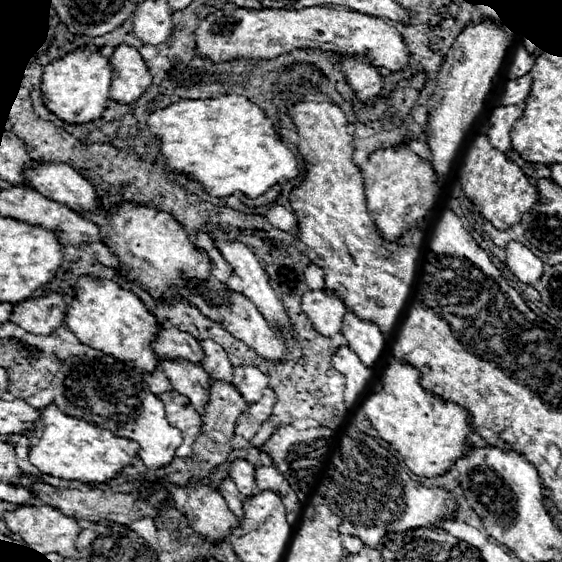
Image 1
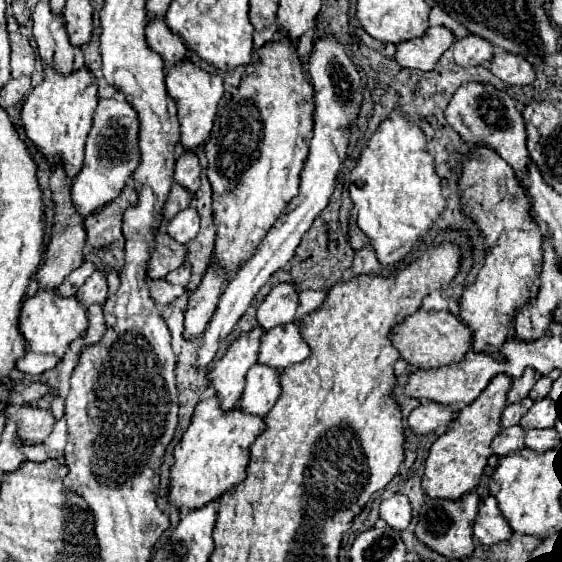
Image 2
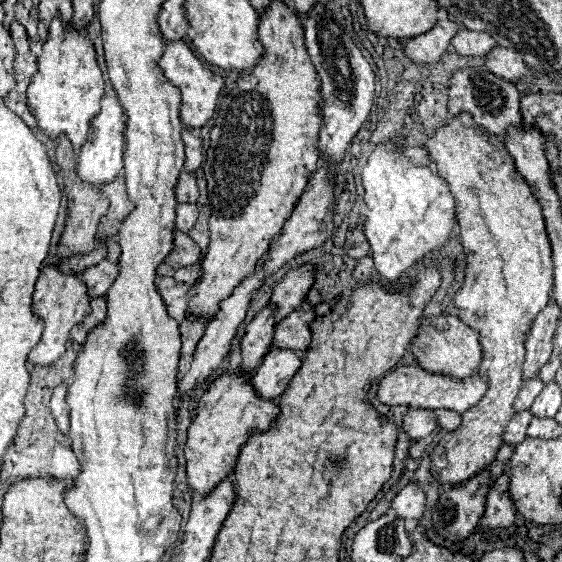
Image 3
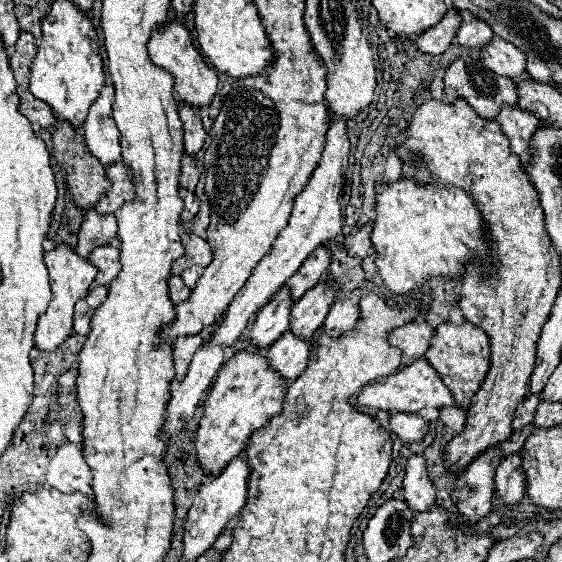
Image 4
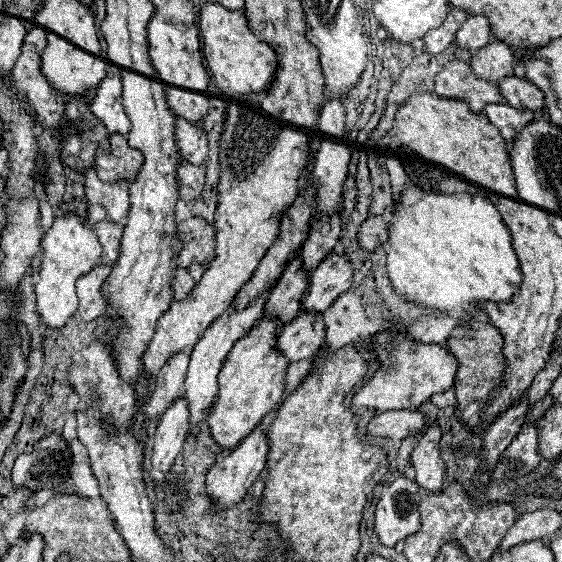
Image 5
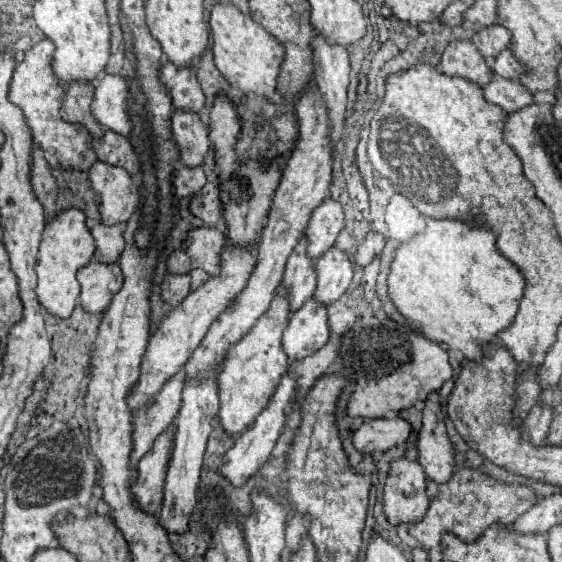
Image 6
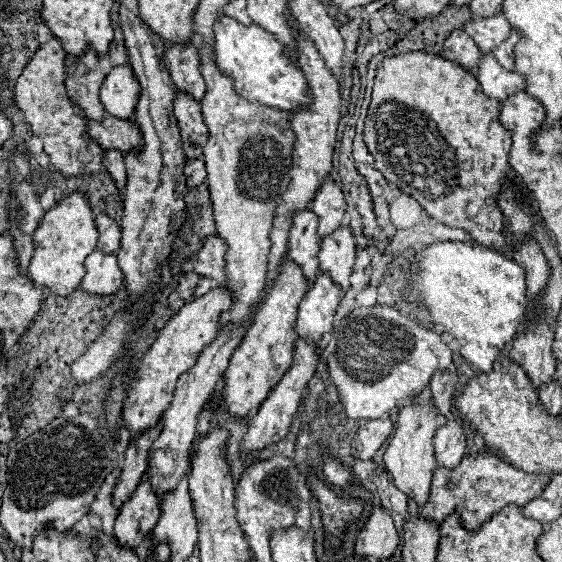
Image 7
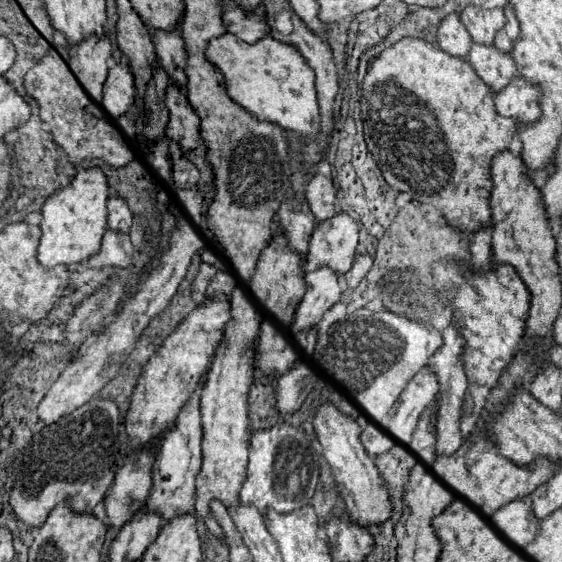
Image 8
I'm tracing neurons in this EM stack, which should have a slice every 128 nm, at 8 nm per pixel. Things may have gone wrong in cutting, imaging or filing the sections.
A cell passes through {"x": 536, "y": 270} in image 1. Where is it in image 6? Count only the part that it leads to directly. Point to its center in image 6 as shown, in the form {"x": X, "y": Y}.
{"x": 433, "y": 447}

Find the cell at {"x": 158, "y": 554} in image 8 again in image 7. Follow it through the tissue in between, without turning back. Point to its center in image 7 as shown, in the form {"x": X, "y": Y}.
{"x": 178, "y": 527}

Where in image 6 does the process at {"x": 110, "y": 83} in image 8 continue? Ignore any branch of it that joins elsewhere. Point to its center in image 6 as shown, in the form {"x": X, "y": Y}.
{"x": 109, "y": 107}

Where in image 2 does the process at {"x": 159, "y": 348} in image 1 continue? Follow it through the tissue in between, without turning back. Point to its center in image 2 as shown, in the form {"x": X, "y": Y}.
{"x": 187, "y": 168}

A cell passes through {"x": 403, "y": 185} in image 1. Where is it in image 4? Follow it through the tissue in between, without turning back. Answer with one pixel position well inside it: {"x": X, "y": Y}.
{"x": 460, "y": 353}

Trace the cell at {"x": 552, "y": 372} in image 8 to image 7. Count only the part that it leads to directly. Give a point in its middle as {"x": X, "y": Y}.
{"x": 552, "y": 396}

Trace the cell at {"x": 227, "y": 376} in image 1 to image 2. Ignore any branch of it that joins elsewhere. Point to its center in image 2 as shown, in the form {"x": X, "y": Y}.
{"x": 185, "y": 226}

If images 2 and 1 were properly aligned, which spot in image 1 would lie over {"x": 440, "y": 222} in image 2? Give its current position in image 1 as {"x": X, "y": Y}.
{"x": 293, "y": 115}

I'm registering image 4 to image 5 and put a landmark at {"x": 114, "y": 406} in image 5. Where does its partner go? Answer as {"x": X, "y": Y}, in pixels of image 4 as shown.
{"x": 112, "y": 410}

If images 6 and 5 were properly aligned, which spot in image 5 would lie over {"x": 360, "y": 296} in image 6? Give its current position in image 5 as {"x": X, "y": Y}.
{"x": 364, "y": 287}

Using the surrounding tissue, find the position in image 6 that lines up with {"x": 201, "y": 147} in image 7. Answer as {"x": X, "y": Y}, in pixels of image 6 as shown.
{"x": 201, "y": 147}

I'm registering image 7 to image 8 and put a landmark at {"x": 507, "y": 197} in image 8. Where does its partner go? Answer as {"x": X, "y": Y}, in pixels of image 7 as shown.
{"x": 512, "y": 192}

